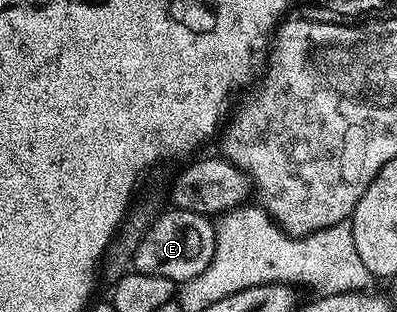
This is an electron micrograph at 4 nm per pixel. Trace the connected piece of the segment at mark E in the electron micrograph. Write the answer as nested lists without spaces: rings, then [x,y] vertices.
[[[171,207],[168,213],[160,212],[147,228],[135,252],[133,269],[145,275],[161,275],[176,283],[191,281],[209,267],[214,250],[215,225],[191,209]]]

